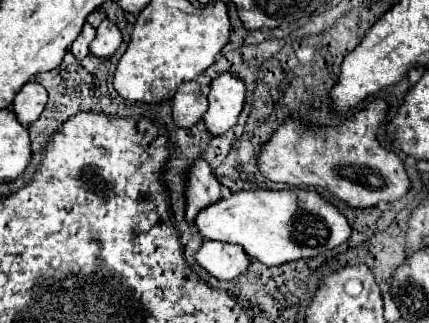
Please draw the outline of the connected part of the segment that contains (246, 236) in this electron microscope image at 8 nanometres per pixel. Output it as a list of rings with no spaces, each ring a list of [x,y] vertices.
[[[253,189],[233,193],[201,211],[195,219],[195,227],[205,239],[241,245],[251,259],[267,267],[317,257],[327,249],[343,245],[351,237],[351,227],[337,207],[323,201],[317,193],[301,189]]]

